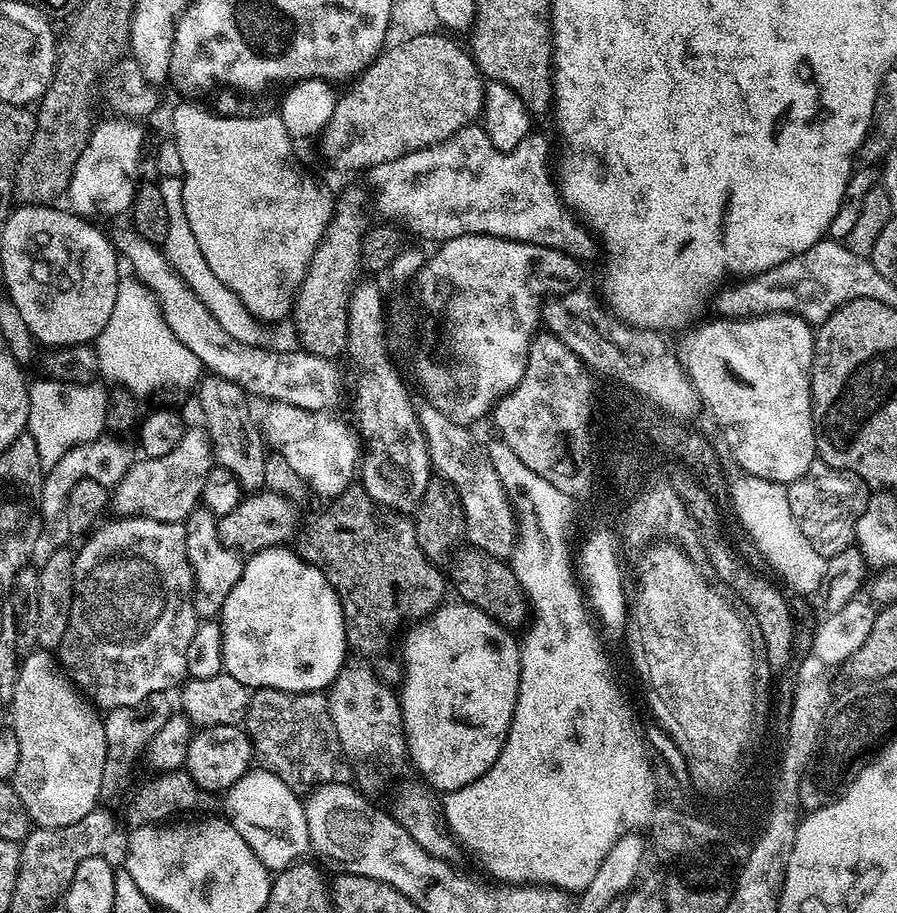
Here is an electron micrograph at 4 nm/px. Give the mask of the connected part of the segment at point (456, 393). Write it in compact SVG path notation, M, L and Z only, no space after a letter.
M459 236L453 240L445 240L439 245L436 253L429 255L424 265L417 269L414 279L411 281L412 292L400 305L396 312L400 315L400 321L396 324L396 332L404 339L404 348L412 352L416 348L416 357L412 360L412 376L420 387L420 392L432 403L432 408L437 417L448 419L452 424L472 426L483 421L492 412L494 405L501 396L514 390L522 378L522 366L529 361L529 349L533 345L537 335L538 317L541 315L540 304L532 301L528 292L528 256L532 256L532 244L519 244L517 240L503 240L497 236Z

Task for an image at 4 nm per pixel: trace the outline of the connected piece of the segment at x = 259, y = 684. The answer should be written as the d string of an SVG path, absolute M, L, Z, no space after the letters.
M288 546L251 553L244 560L242 578L230 590L218 623L222 630L224 672L238 678L249 690L273 688L288 692L323 693L346 663L344 632L346 621L340 596L319 563L303 560Z

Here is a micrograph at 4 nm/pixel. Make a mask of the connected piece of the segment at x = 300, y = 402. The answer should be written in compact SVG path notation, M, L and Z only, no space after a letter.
M132 234L132 236L126 237L121 244L118 244L118 248L122 253L123 259L125 256L132 263L132 268L136 271L133 272L135 277L143 281L155 293L156 300L160 303L160 312L163 313L164 321L170 326L172 333L199 358L201 365L211 375L220 376L224 380L234 382L239 388L244 389L249 397L256 398L256 396L261 396L264 402L289 404L290 406L305 408L311 412L322 412L330 408L329 405L336 398L336 372L332 369L334 367L333 361L303 350L271 352L265 348L246 346L242 342L230 338L230 334L226 334L226 330L222 330L222 326L218 326L218 322L206 310L206 306L202 306L198 296L186 286L186 282L182 282L182 278L168 265L168 259L165 258L163 251L157 245L146 237Z

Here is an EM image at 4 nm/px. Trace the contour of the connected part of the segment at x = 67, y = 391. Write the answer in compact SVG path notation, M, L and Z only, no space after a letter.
M40 378L29 385L28 434L34 438L44 471L54 468L66 450L84 441L97 439L107 427L110 396L107 387L97 381L62 383Z

